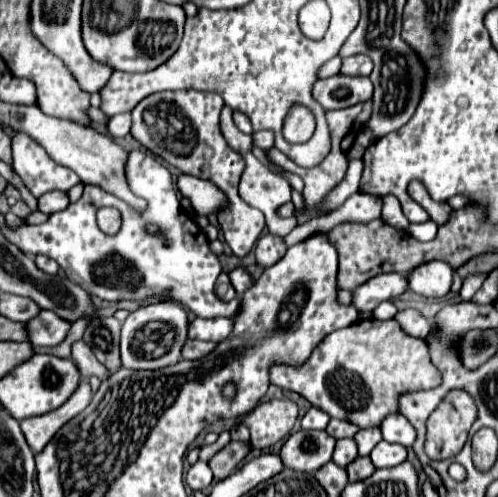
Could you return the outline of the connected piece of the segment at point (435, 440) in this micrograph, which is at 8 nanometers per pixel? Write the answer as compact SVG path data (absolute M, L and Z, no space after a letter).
M451 391L427 421L425 453L433 461L455 457L463 449L475 417L477 409L471 395Z

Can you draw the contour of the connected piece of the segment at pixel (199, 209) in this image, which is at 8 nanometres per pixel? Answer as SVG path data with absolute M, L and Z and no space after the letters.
M179 175L177 189L185 199L189 199L197 215L219 213L227 207L227 197L219 189L215 189L211 181L203 181L191 175Z

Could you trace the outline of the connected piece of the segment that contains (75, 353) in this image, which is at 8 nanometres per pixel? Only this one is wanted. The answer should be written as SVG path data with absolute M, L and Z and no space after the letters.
M75 341L71 345L71 359L75 361L75 365L79 367L83 377L91 377L97 375L99 379L107 379L109 371L105 369L105 365L101 365L97 361L97 357L91 353L91 347L85 345L85 341Z

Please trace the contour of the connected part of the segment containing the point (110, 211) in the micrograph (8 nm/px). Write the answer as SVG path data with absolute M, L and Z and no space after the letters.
M103 207L96 213L97 224L107 235L115 235L121 227L121 215L117 209Z

